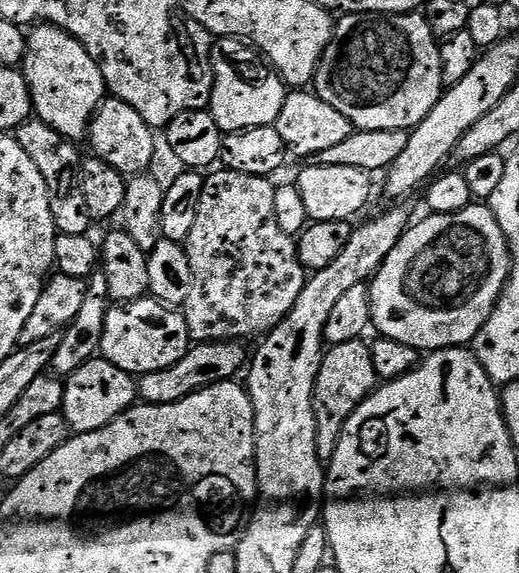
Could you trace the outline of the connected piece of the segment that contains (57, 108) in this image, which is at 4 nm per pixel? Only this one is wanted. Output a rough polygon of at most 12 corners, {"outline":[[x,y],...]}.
{"outline":[[58,26],[28,31],[23,73],[36,117],[88,135],[103,72]]}

